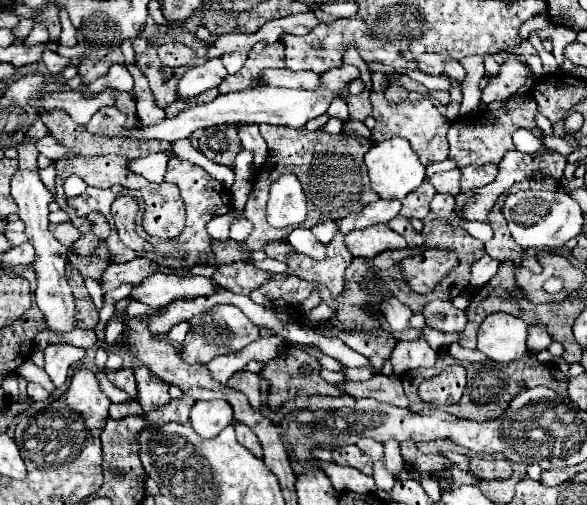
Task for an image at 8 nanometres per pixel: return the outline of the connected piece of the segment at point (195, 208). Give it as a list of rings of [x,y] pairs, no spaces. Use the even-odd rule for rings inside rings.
[[[171,157],[169,159],[169,167],[167,167],[167,173],[165,173],[165,181],[171,181],[179,187],[181,191],[181,197],[185,201],[185,207],[187,207],[187,225],[185,225],[185,231],[179,235],[179,239],[157,239],[157,237],[149,237],[147,233],[145,239],[155,247],[155,251],[159,253],[165,253],[169,255],[163,264],[163,267],[172,267],[175,269],[189,269],[195,265],[195,257],[209,257],[211,253],[211,237],[207,233],[207,223],[213,219],[213,217],[219,217],[219,215],[225,215],[231,211],[231,195],[229,191],[215,179],[211,177],[205,169],[185,161],[185,159],[179,159],[179,157]],[[175,251],[187,251],[186,259],[177,259],[173,257]]]

